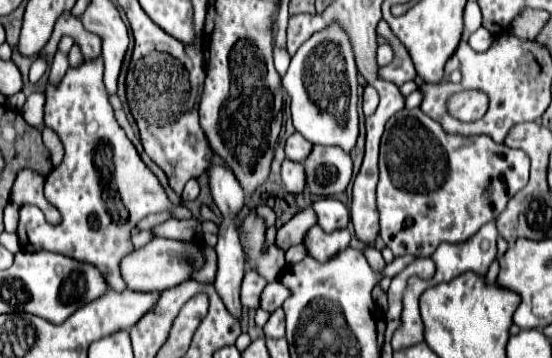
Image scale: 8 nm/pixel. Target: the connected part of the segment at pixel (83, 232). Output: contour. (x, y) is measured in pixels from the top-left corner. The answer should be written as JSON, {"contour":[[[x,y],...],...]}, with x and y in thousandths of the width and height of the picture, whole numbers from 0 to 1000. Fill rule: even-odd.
{"contour":[[[178,162],[178,168],[170,168],[170,173],[152,173],[145,190],[123,196],[120,212],[112,218],[112,235],[109,235],[109,240],[94,240],[94,235],[87,235],[87,246],[83,246],[83,296],[80,296],[80,341],[83,341],[83,352],[91,352],[91,358],[98,358],[98,363],[105,369],[105,380],[112,385],[116,419],[120,419],[112,458],[109,458],[105,469],[98,469],[98,475],[87,486],[87,497],[83,497],[83,553],[87,553],[87,564],[94,564],[94,570],[112,592],[112,626],[105,626],[105,631],[87,626],[83,609],[80,609],[80,598],[76,598],[72,587],[65,587],[65,575],[43,570],[43,575],[36,581],[36,615],[33,615],[33,665],[36,665],[36,687],[40,687],[40,698],[51,698],[51,704],[54,704],[54,698],[87,698],[87,704],[116,709],[116,715],[123,715],[123,721],[141,721],[141,732],[159,732],[159,737],[174,743],[174,749],[185,760],[192,793],[196,793],[203,810],[221,816],[221,810],[228,810],[228,793],[221,788],[221,771],[214,765],[214,732],[221,726],[221,709],[228,709],[228,698],[239,698],[239,682],[236,682],[236,670],[232,670],[232,665],[236,665],[236,642],[239,642],[239,637],[250,626],[250,615],[257,615],[261,603],[268,603],[268,598],[275,598],[275,592],[308,592],[315,575],[312,575],[304,542],[297,536],[293,514],[286,508],[286,497],[283,497],[283,492],[275,486],[275,475],[254,447],[246,413],[243,413],[239,397],[228,385],[225,363],[214,352],[214,341],[210,341],[210,330],[207,330],[207,307],[203,307],[203,296],[199,296],[199,285],[196,285],[196,257],[192,257],[188,229],[185,229],[185,162]],[[196,469],[203,469],[199,531],[196,531]],[[203,547],[207,547],[207,553],[214,547],[214,553],[221,559],[225,581],[232,587],[232,609],[228,609],[228,615],[217,609],[217,598],[210,598],[210,592],[203,592],[203,587],[196,581],[196,559],[203,559]]]}

